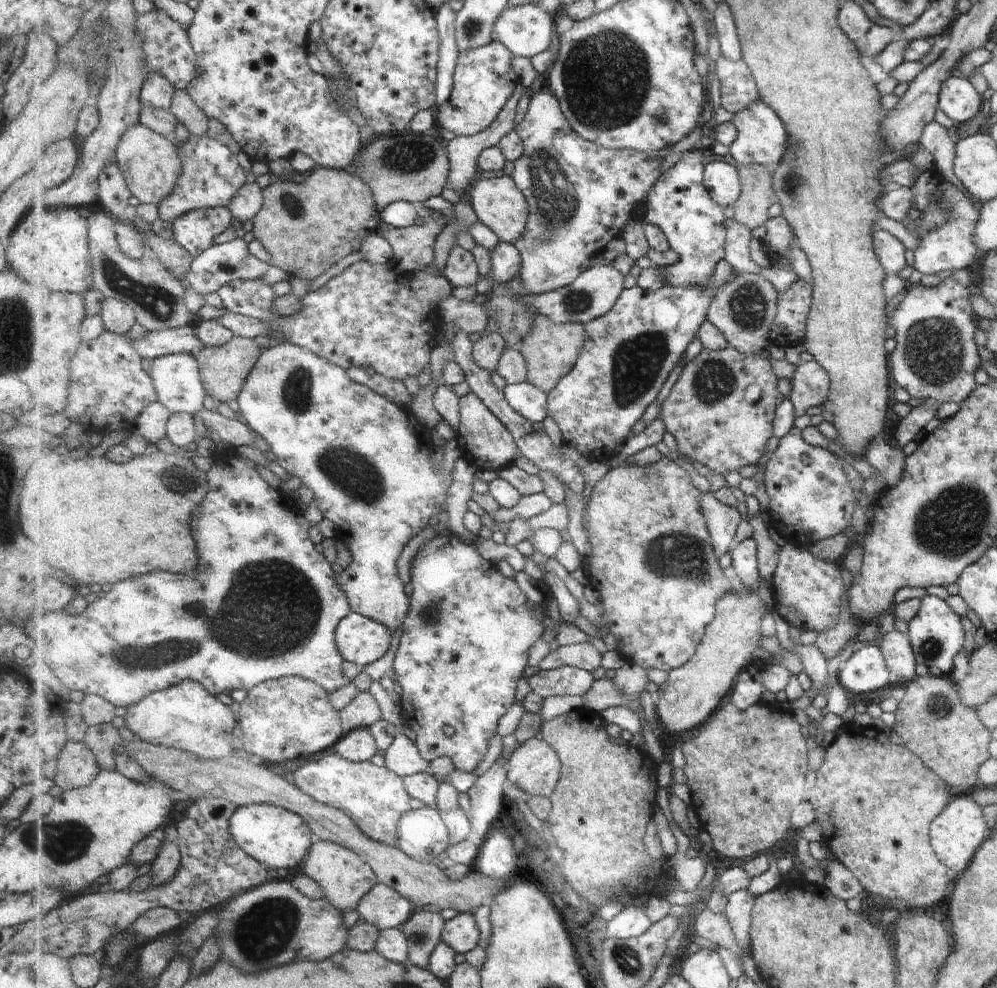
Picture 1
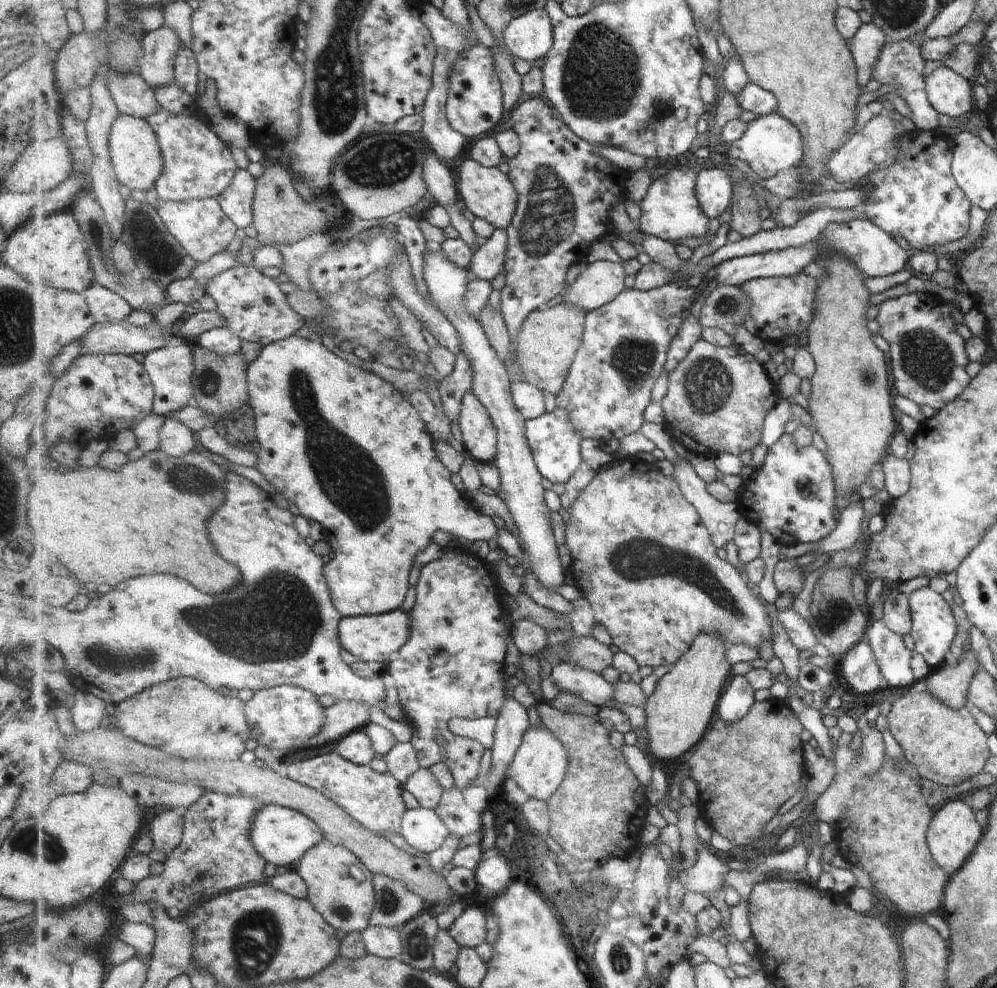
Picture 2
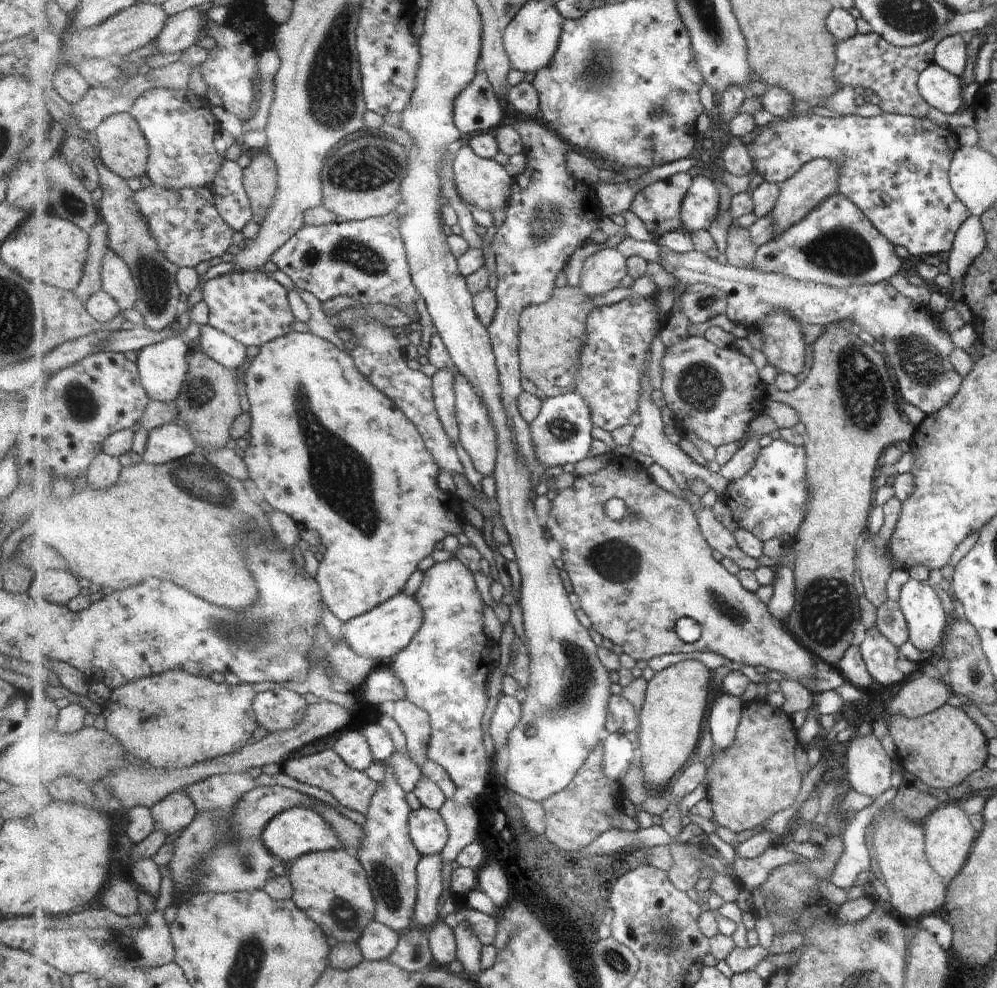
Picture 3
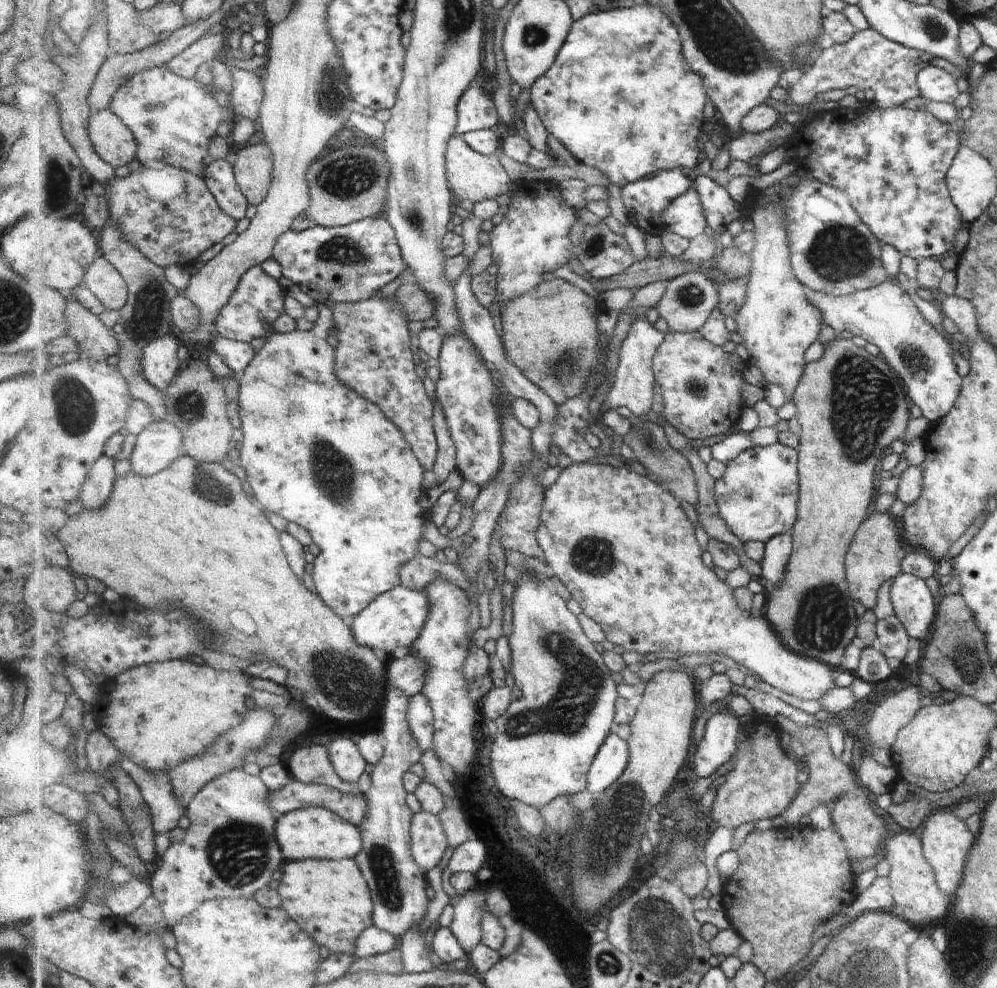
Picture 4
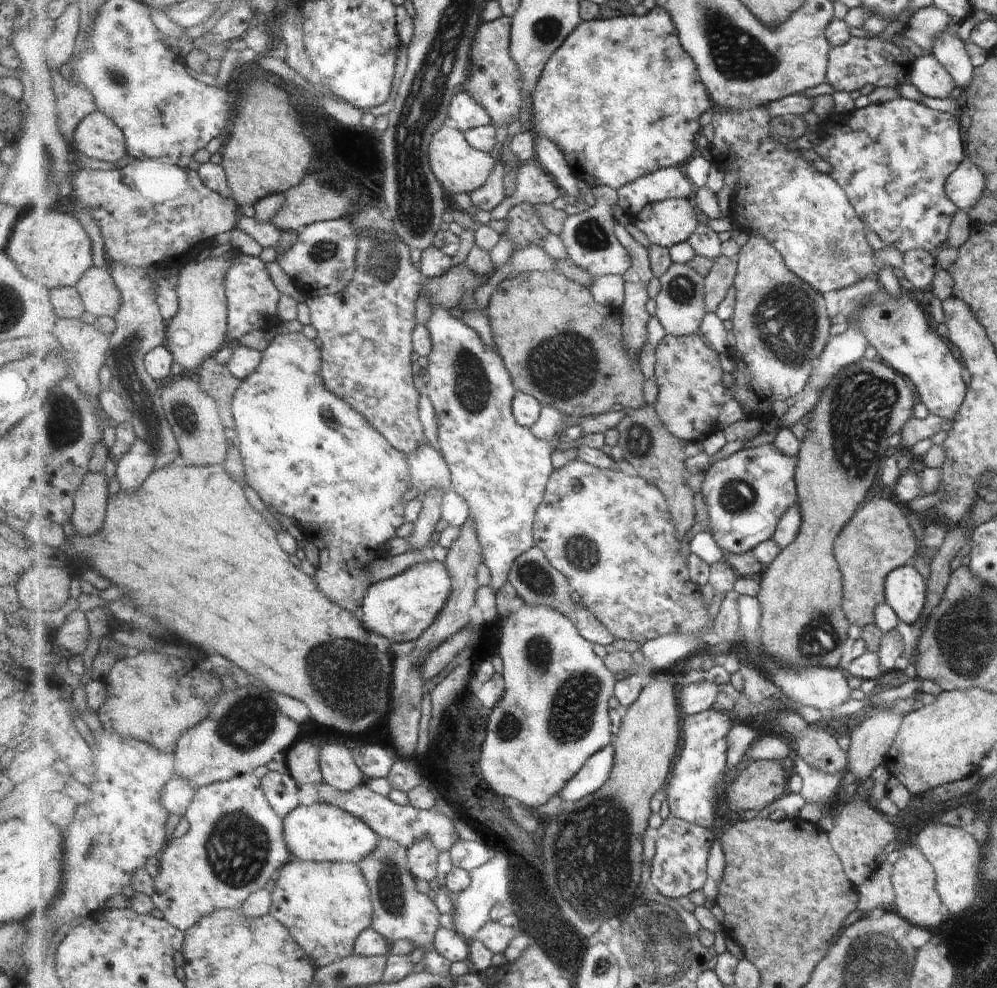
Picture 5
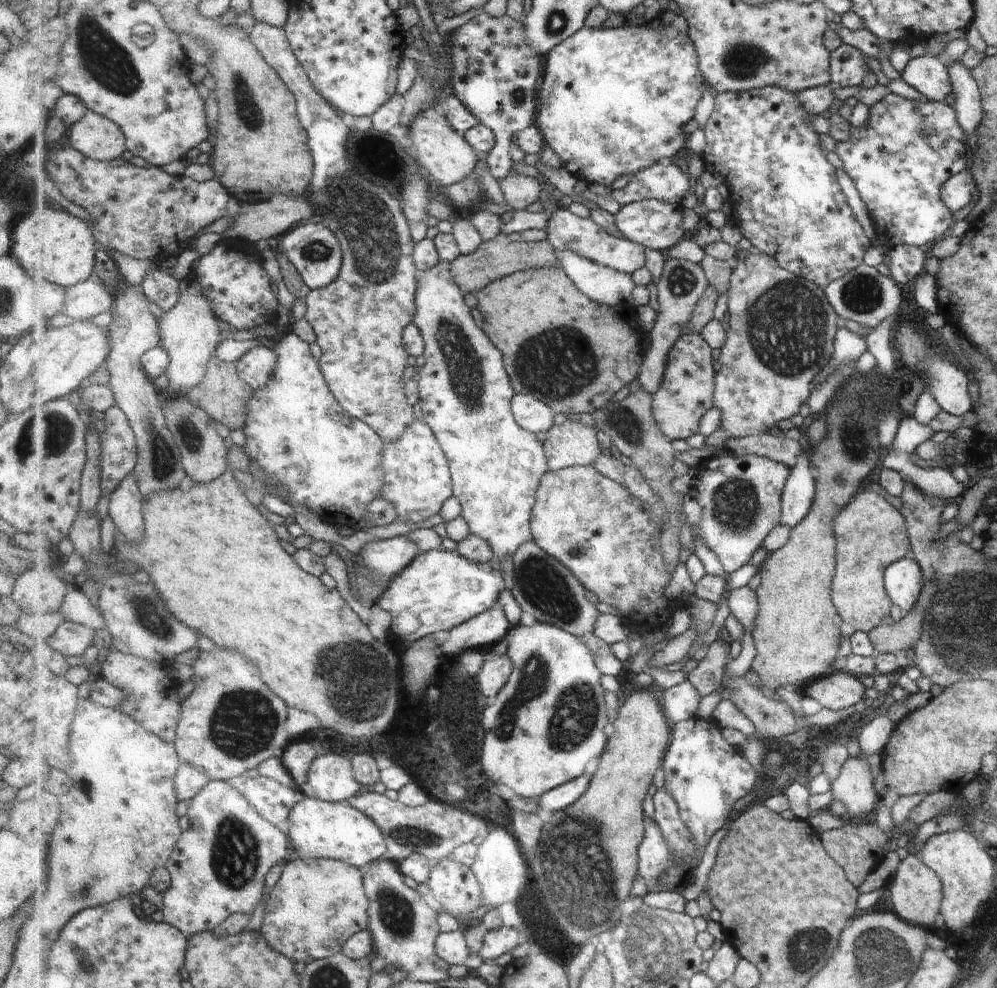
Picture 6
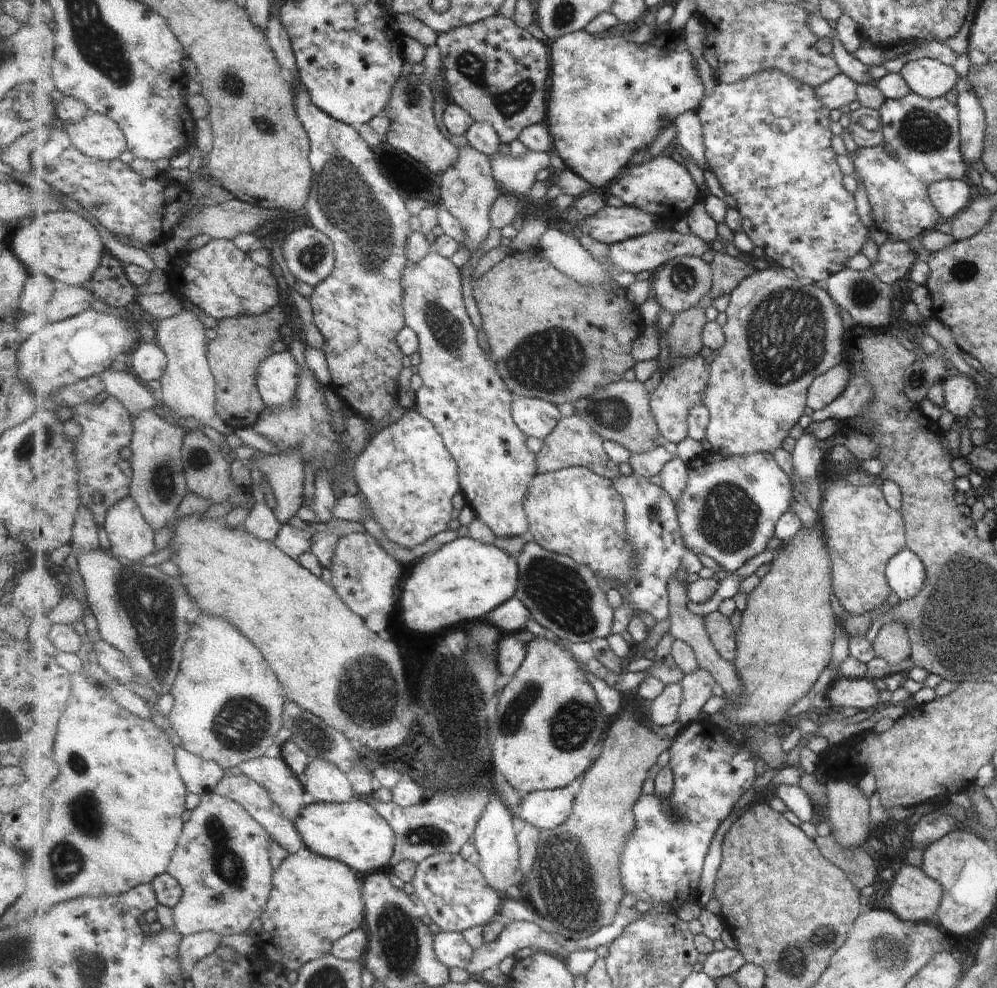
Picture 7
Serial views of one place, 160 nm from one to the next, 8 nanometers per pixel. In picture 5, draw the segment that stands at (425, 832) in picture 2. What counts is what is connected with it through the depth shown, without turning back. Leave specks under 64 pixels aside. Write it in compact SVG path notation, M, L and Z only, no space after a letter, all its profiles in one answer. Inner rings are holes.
M429 835L415 840L415 844L408 849L408 865L417 879L431 882L433 878L437 878L439 851Z

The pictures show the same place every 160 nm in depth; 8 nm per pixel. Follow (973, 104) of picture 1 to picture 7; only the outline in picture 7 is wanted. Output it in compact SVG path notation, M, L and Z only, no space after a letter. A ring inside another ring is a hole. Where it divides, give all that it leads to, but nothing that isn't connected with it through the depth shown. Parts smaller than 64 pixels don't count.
M927 57L906 62L898 73L911 93L926 99L943 97L954 87L957 77L952 67Z

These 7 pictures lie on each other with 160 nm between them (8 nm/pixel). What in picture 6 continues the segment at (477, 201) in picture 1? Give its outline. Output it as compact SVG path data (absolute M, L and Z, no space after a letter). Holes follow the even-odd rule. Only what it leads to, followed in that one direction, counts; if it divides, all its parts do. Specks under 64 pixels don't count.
M434 109L421 113L410 127L407 136L411 141L411 148L415 161L424 173L435 183L437 189L444 190L455 183L463 182L473 172L478 171L476 149L450 123L446 116L442 116Z

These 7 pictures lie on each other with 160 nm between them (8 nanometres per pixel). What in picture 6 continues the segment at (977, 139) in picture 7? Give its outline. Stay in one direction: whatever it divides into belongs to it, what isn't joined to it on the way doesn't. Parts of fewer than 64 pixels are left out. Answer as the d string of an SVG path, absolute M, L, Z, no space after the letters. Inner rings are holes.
M960 62L949 63L947 70L950 89L954 96L952 109L959 128L967 136L967 134L975 132L977 122L981 120L979 92L977 92L977 86L969 71Z

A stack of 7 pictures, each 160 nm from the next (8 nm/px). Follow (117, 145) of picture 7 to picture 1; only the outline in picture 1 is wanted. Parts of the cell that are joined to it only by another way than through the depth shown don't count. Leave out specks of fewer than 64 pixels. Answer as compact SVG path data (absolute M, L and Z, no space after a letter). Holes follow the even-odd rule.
M142 123L133 124L123 134L121 144L117 148L116 162L132 196L141 203L155 204L157 207L172 195L181 179L181 172L184 172L184 161L181 160L179 149L174 142Z

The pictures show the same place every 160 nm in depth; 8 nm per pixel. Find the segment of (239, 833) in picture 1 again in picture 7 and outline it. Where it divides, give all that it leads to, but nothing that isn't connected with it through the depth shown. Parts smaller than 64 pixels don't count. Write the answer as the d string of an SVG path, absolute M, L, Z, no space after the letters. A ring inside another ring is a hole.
M355 798L349 803L312 802L294 825L312 851L348 864L361 877L373 871L388 871L392 865L396 832L366 798Z

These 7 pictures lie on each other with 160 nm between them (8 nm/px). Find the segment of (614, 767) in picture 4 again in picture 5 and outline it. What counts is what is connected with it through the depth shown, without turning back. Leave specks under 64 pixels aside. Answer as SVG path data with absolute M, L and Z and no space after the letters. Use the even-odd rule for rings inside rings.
M609 745L596 752L577 773L577 776L574 776L573 780L566 784L561 796L566 802L577 802L603 788L610 779L611 771L616 763L615 759L615 745Z

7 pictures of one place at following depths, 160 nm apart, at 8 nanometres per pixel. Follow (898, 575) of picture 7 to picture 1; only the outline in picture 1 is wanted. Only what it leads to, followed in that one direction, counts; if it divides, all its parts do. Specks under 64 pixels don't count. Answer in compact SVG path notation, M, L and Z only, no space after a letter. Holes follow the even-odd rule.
M923 596L919 600L919 609L915 612L915 615L907 622L907 631L905 635L911 651L914 655L914 663L923 664L927 668L936 668L943 673L944 677L947 677L953 668L953 656L962 650L964 631L962 630L959 617L954 614L953 610L947 606L944 600L940 600L935 596Z

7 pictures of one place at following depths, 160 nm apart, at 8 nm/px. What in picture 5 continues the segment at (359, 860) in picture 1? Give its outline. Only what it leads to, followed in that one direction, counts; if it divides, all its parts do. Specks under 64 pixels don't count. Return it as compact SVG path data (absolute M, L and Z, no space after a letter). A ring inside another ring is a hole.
M298 859L287 863L280 870L272 892L270 914L281 921L296 943L315 961L317 968L324 967L355 954L357 937L372 927L374 906L372 888L357 863L315 862Z

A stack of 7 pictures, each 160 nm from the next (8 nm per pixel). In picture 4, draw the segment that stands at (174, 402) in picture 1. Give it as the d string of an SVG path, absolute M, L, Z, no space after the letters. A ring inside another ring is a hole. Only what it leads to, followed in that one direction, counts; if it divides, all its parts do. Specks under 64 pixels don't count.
M176 332L161 336L144 348L143 360L141 360L143 376L151 386L155 386L161 392L168 391L169 386L184 367L184 363L177 356L180 341L181 338Z

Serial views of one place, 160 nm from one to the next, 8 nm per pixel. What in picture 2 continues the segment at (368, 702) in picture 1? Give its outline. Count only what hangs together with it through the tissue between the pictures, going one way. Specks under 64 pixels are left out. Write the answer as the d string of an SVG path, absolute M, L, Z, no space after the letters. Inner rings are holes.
M338 701L325 708L325 727L319 736L321 741L339 741L355 732L365 730L373 722L371 706L357 701Z

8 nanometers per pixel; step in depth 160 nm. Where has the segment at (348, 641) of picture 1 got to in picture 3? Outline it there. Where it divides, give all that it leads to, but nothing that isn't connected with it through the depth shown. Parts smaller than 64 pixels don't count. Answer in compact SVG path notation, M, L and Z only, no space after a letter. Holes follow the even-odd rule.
M402 593L397 594L392 600L387 600L381 607L373 608L372 612L343 623L342 634L345 640L349 640L349 646L361 656L390 661L393 656L412 644L413 638L420 632L423 624L424 613L421 604L414 597Z

